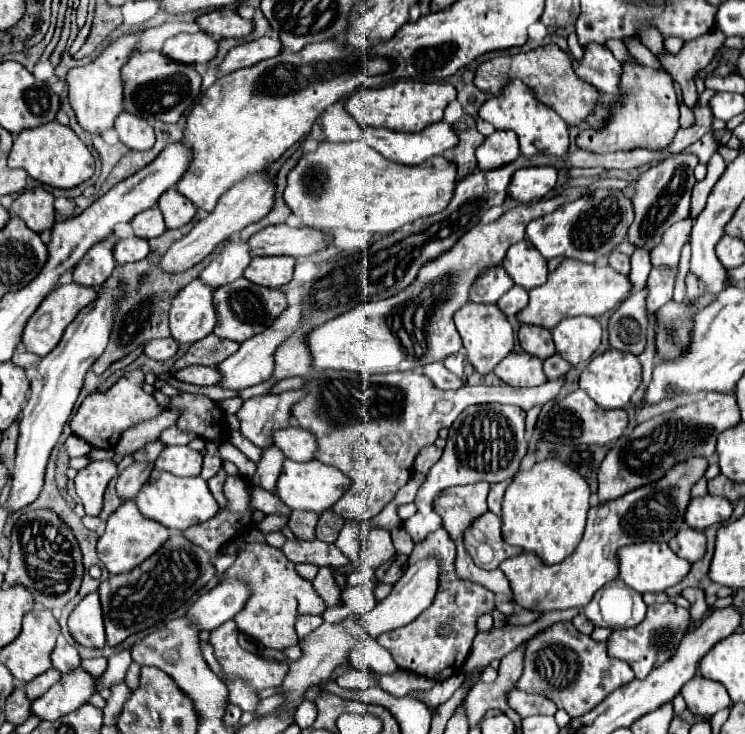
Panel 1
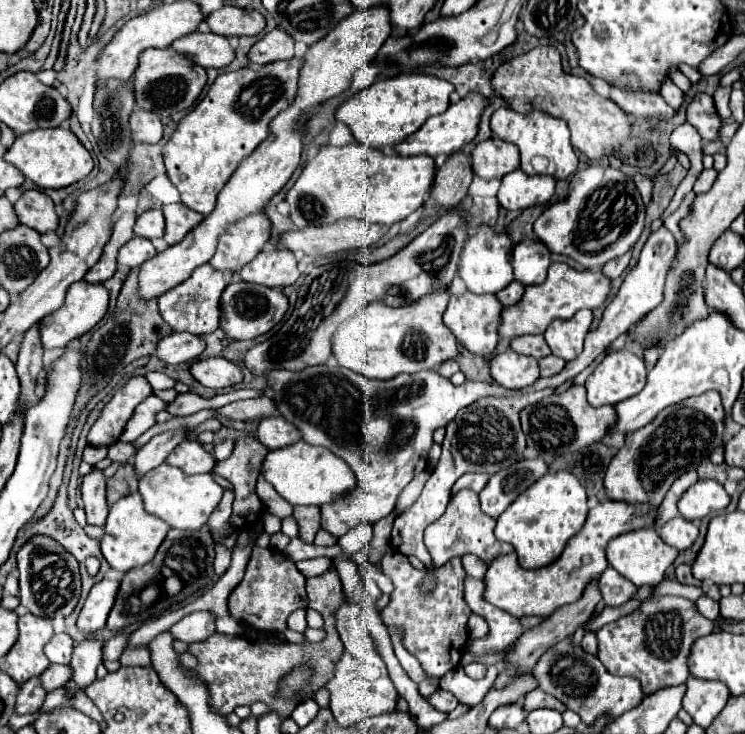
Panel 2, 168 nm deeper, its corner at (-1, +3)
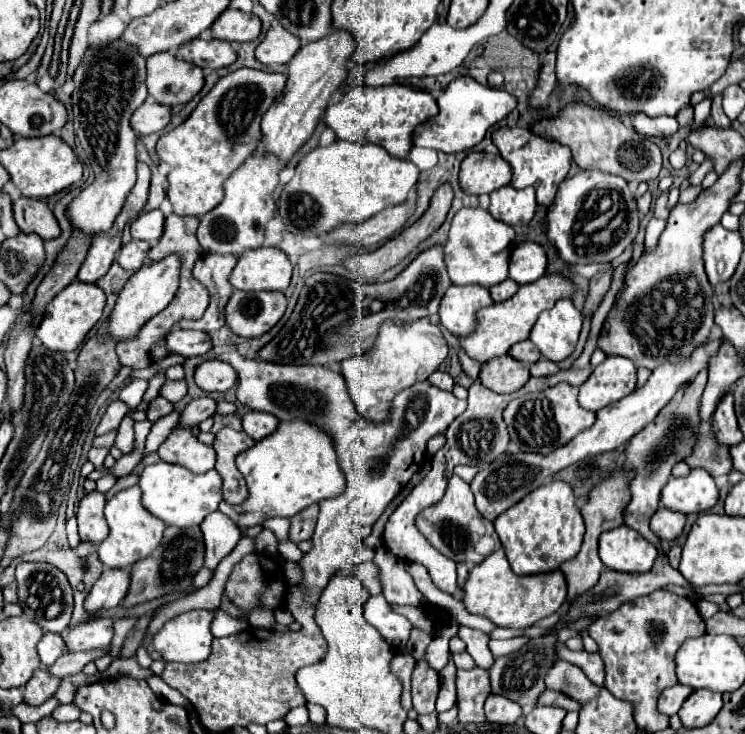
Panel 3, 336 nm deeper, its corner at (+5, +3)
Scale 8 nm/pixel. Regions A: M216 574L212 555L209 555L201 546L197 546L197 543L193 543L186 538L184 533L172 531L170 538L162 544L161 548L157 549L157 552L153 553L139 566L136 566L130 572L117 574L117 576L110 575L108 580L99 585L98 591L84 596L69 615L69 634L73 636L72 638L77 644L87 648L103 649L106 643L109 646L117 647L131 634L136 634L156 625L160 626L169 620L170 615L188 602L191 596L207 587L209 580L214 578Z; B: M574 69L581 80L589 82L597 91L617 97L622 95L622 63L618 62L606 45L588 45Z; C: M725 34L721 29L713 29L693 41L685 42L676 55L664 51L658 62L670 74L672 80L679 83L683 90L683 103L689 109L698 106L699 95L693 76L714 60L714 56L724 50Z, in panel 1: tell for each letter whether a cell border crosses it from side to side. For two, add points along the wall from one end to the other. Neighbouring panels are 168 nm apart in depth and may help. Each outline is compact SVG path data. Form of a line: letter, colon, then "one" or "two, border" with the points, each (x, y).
A: two, border (98, 590), (102, 616), (106, 642)
B: one
C: one

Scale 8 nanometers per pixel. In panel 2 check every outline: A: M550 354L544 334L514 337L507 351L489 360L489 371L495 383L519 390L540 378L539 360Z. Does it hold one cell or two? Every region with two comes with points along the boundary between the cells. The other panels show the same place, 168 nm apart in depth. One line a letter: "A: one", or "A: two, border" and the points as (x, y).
A: two, border (510, 348), (521, 354), (534, 356), (538, 360)

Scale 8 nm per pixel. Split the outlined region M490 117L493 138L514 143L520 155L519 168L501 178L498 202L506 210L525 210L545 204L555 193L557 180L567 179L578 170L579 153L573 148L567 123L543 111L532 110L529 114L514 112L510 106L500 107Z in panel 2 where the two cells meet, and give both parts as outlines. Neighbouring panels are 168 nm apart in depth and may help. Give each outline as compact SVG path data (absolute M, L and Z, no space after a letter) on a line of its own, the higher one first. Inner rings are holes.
M510 106L500 107L490 117L493 138L503 139L518 147L520 166L527 175L548 175L554 180L567 179L578 170L579 153L573 148L567 123L543 111L532 110L529 114L514 112Z
M517 168L501 178L498 202L506 210L525 210L545 204L555 193L557 180L548 175L527 175Z

